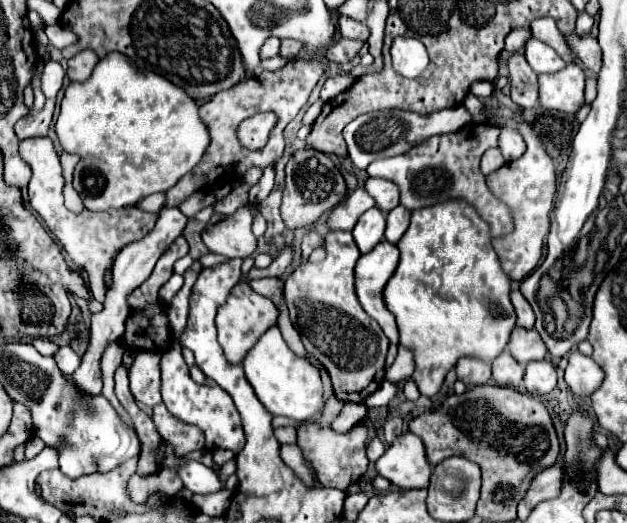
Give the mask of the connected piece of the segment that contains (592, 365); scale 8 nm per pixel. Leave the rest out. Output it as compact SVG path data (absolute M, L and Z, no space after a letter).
M581 352L569 354L569 364L565 368L565 382L569 384L571 392L577 398L591 396L603 382L603 370L597 366L597 362L589 356L583 356Z

